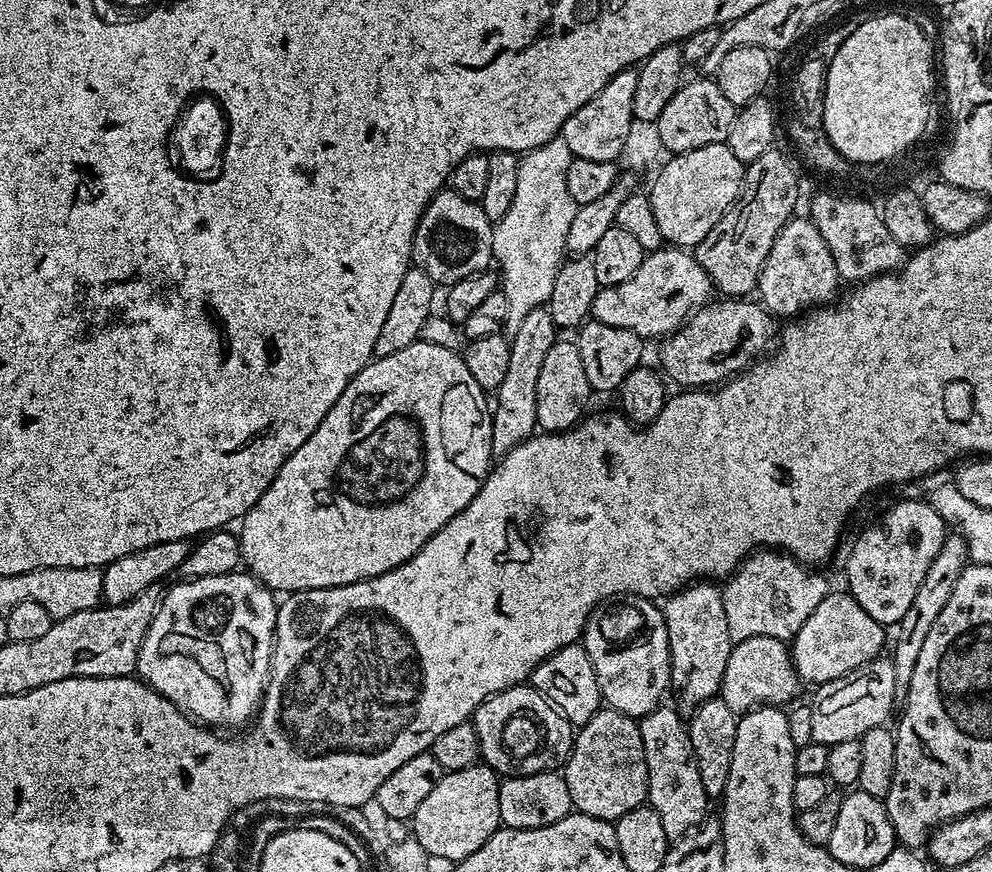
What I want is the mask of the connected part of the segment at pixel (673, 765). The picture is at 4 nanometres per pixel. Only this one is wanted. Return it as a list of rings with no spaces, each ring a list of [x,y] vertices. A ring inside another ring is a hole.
[[[675,707],[672,708],[655,708],[650,714],[639,717],[638,723],[648,771],[647,803],[658,814],[662,830],[666,830],[669,841],[675,842],[680,837],[695,832],[704,823],[709,815],[710,799],[703,789],[702,779],[692,758],[685,717],[680,717],[681,713]]]

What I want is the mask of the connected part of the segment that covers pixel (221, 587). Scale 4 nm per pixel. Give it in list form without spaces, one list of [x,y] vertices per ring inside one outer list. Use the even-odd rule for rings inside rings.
[[[237,570],[234,572],[228,572],[224,576],[207,576],[206,578],[198,578],[197,580],[185,580],[181,579],[179,581],[180,584],[176,584],[173,586],[169,592],[165,591],[163,593],[160,608],[154,614],[154,618],[150,622],[150,626],[146,630],[146,638],[142,642],[142,646],[140,647],[140,653],[138,654],[138,658],[136,659],[136,667],[134,669],[135,675],[139,677],[139,679],[143,680],[145,684],[148,685],[149,688],[155,690],[155,692],[160,692],[163,694],[170,703],[175,704],[177,708],[180,709],[181,712],[187,714],[189,717],[195,718],[197,721],[203,722],[208,726],[220,726],[216,724],[244,724],[248,719],[253,719],[254,713],[257,711],[258,705],[264,694],[264,685],[268,683],[268,667],[270,666],[270,662],[272,661],[272,646],[276,639],[276,610],[278,607],[278,600],[275,595],[269,589],[265,588],[263,584],[260,583],[259,580],[256,579],[255,576],[249,574],[244,570]]]

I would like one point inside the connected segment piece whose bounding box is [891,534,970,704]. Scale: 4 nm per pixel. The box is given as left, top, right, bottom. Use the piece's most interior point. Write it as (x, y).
(911, 630)

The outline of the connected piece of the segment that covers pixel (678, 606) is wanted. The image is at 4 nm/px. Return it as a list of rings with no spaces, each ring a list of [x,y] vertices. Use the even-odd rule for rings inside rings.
[[[693,582],[667,597],[662,611],[670,642],[670,688],[673,693],[676,691],[675,703],[681,709],[695,710],[719,693],[732,653],[733,640],[726,624],[721,589],[712,582]]]

